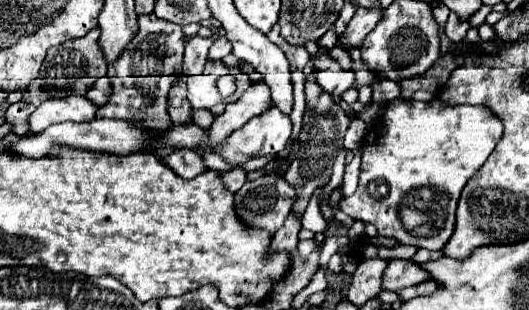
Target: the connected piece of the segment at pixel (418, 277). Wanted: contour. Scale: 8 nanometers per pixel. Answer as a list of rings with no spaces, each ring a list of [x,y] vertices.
[[[393,259],[383,273],[383,289],[385,291],[399,291],[409,285],[419,285],[431,279],[431,273],[413,259]]]

